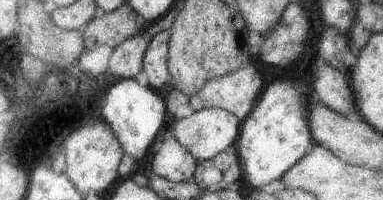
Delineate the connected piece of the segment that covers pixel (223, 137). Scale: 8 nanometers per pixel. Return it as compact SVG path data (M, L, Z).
M210 108L184 119L174 119L170 131L178 143L201 162L235 146L240 137L240 126L240 119L229 111Z

